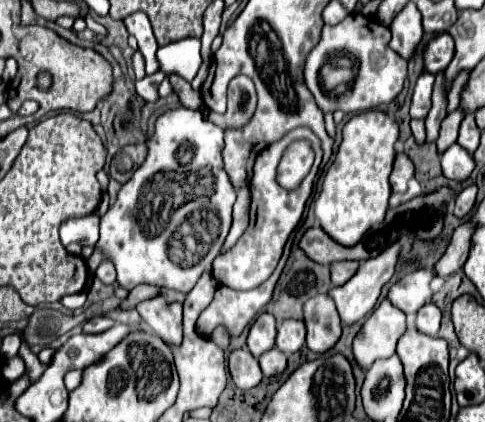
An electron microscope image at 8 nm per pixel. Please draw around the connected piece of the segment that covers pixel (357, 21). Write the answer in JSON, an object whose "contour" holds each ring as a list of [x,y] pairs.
{"contour":[[[350,13],[338,25],[324,25],[320,43],[310,51],[304,65],[304,79],[318,107],[324,113],[360,113],[390,103],[404,87],[408,63],[390,49],[390,29],[376,17]]]}

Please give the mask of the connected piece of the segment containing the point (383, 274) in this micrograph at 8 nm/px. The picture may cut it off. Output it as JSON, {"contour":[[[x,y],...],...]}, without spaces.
{"contour":[[[394,243],[390,247],[386,247],[378,257],[372,257],[368,261],[362,261],[360,263],[360,269],[356,271],[356,275],[346,281],[342,287],[334,287],[328,291],[328,295],[332,297],[332,301],[336,303],[336,309],[340,313],[340,319],[342,319],[342,327],[348,327],[356,321],[360,321],[362,317],[366,317],[374,305],[376,305],[376,299],[380,295],[380,289],[384,287],[384,283],[390,281],[390,277],[394,275],[394,265],[396,265],[396,259],[398,259],[398,253],[400,253],[400,245]]]}

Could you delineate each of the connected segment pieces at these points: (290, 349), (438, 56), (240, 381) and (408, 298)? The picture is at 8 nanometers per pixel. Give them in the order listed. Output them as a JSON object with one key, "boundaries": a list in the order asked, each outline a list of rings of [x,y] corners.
{"boundaries":[[[[286,319],[278,325],[278,337],[276,337],[276,347],[284,355],[296,353],[302,345],[306,343],[306,325],[304,321],[296,319]]],[[[442,33],[426,45],[424,67],[426,67],[426,71],[436,75],[448,67],[452,57],[454,57],[454,41],[448,33]]],[[[236,349],[230,353],[230,375],[238,389],[252,389],[262,381],[262,371],[258,367],[258,359],[248,353],[248,349]]],[[[418,269],[406,277],[402,277],[398,283],[394,283],[386,295],[386,299],[400,307],[406,315],[416,313],[426,297],[430,297],[430,283],[434,279],[432,269]]]]}

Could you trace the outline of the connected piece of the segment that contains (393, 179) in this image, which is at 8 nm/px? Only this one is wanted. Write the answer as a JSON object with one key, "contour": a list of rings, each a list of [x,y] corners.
{"contour":[[[400,151],[394,161],[394,171],[390,175],[390,185],[392,193],[406,193],[408,191],[408,181],[414,177],[414,163]]]}

